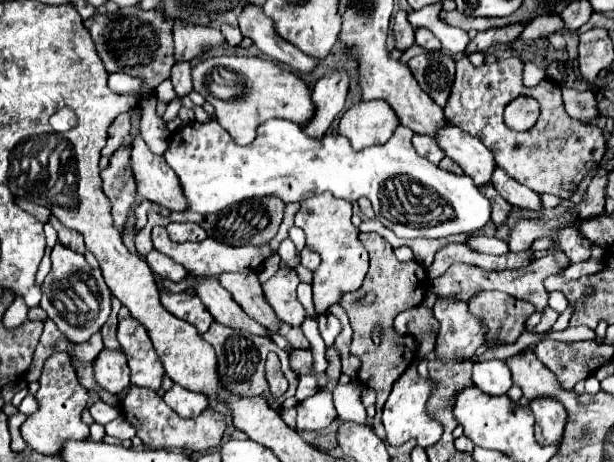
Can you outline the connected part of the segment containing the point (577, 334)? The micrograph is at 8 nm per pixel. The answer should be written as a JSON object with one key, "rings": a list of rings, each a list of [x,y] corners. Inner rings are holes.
{"rings":[[[575,326],[575,328],[567,328],[563,332],[551,332],[547,334],[547,338],[553,338],[553,340],[593,340],[595,338],[595,330],[587,328],[587,326]]]}

